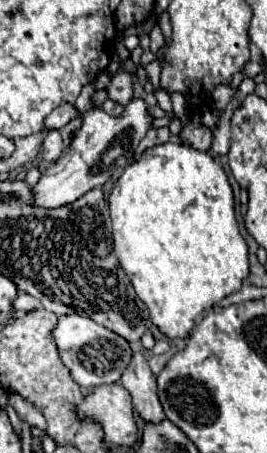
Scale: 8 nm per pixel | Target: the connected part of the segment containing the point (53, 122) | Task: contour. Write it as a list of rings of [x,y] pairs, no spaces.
[[[61,104],[57,106],[45,120],[47,128],[63,128],[69,120],[73,120],[77,116],[77,108],[75,104]]]

